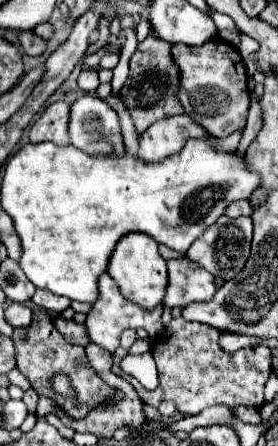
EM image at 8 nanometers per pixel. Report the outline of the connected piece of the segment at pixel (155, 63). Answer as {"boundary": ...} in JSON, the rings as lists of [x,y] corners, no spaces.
{"boundary":[[[148,34],[144,42],[138,44],[136,52],[130,58],[130,76],[126,80],[126,86],[120,90],[120,98],[124,100],[126,108],[132,114],[136,132],[142,134],[150,124],[154,124],[160,118],[182,114],[182,104],[178,100],[180,90],[180,70],[176,68],[176,62],[172,58],[172,44],[160,42],[156,34]]]}

